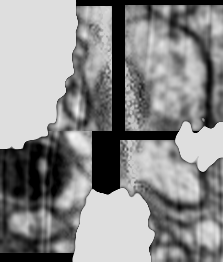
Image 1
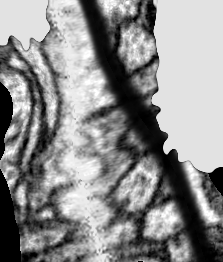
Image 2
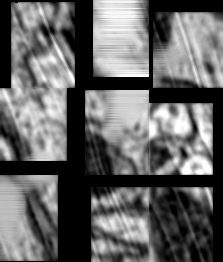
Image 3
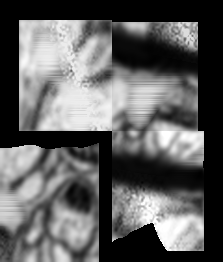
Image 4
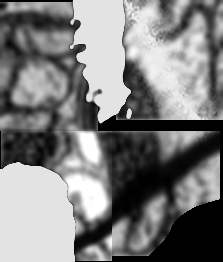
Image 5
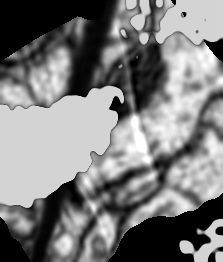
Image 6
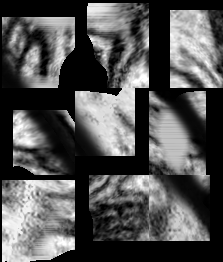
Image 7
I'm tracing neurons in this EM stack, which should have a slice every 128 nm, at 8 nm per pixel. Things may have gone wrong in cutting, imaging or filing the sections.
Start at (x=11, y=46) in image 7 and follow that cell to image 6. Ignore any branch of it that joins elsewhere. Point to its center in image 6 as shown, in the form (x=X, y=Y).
(x=134, y=190)

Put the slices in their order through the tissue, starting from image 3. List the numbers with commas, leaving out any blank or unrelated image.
3, 5, 4, 1, 6, 7, 2

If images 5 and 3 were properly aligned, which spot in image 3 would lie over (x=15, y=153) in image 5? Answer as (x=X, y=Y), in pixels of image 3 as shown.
(x=96, y=169)

